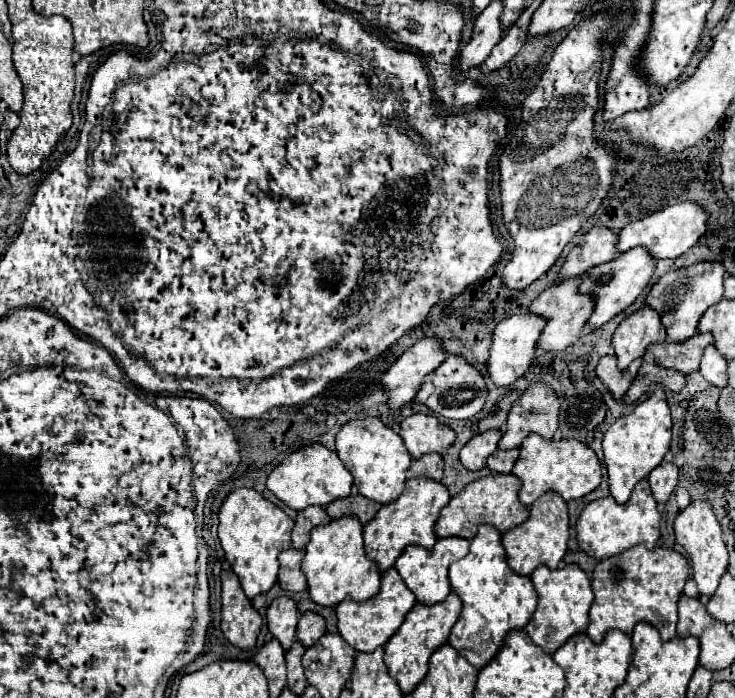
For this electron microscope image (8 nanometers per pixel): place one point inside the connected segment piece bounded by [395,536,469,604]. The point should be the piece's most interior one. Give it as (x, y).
(424, 571)

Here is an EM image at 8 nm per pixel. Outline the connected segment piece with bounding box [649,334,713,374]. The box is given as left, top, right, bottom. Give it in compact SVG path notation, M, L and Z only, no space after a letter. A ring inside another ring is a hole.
M695 334L695 338L687 338L687 342L661 342L649 346L649 352L655 356L659 366L675 368L683 374L691 374L699 370L699 362L703 358L703 350L713 342L711 334Z

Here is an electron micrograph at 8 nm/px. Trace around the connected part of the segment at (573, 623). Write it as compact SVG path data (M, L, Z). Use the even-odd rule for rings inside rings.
M565 564L563 568L557 568L557 570L551 570L547 566L539 566L531 574L531 580L533 580L533 586L539 594L539 602L537 602L537 610L533 612L529 624L525 626L525 632L547 654L553 654L563 642L567 642L569 636L587 630L589 608L593 602L591 580L589 580L587 572L581 570L577 564Z

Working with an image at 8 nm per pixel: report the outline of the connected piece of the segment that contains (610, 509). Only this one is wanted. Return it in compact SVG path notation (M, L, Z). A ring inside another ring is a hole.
M643 478L641 482L637 482L631 498L625 504L617 504L611 496L589 502L577 520L577 540L581 550L585 550L589 556L607 558L635 544L645 544L647 548L653 548L659 538L659 524L661 512L653 500L649 480Z

